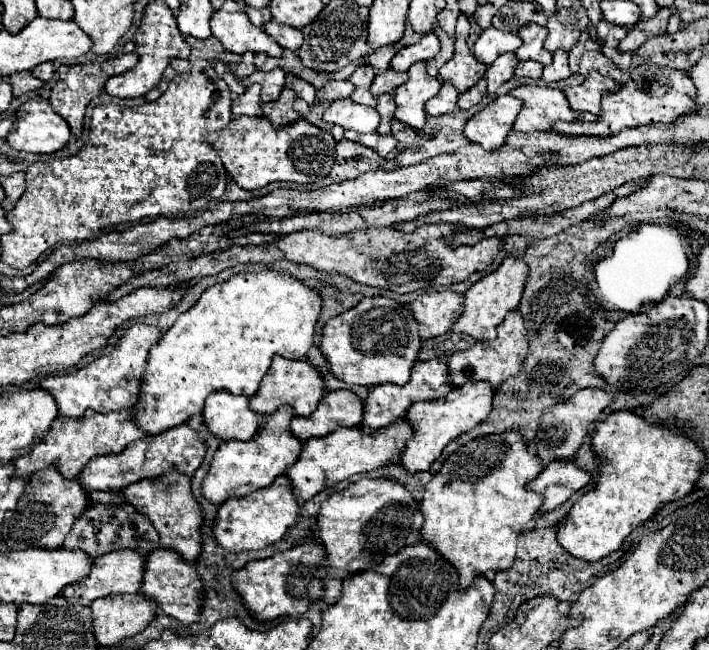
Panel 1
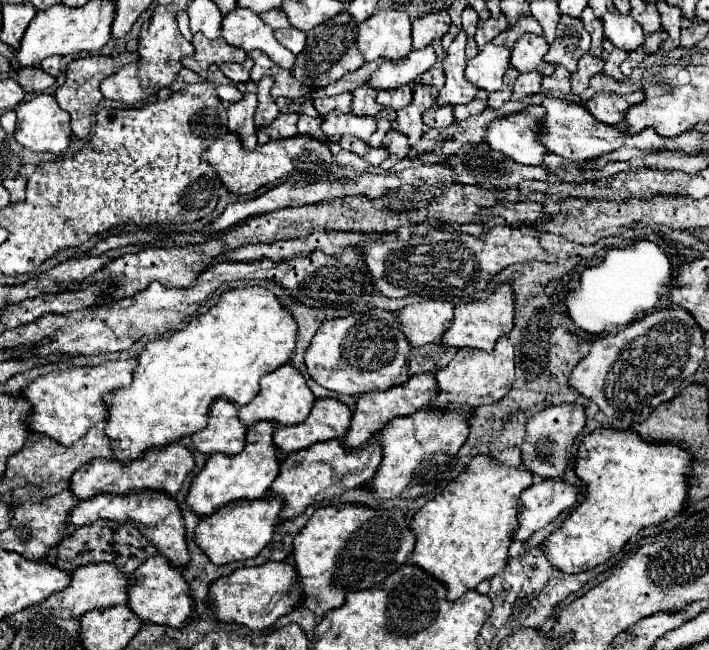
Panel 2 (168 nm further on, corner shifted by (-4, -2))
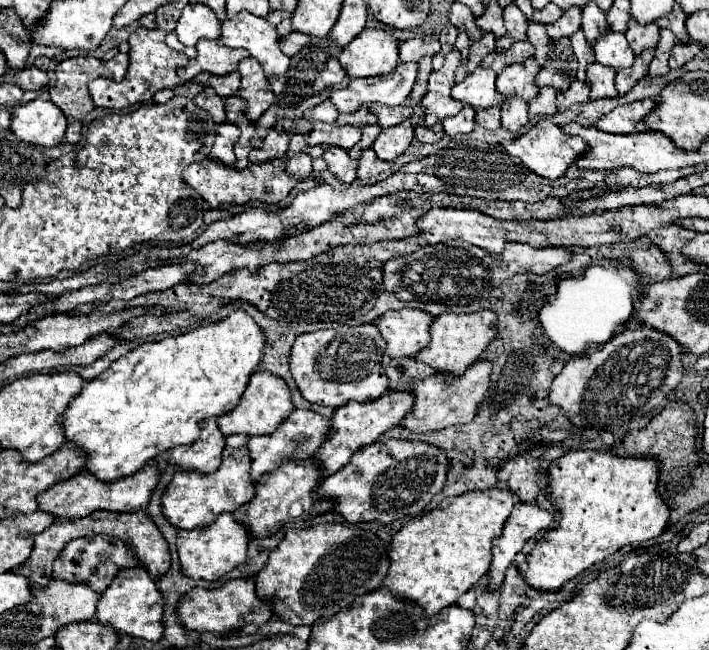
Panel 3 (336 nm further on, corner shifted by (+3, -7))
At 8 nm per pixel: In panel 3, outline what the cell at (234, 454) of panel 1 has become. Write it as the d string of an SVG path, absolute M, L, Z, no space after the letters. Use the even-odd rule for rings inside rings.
M234 434L228 436L226 448L224 448L224 460L220 468L212 474L202 472L176 472L164 498L164 514L176 528L192 530L198 526L208 526L216 520L222 512L234 512L238 506L250 502L256 496L256 486L250 478L250 452L248 452L248 436L246 434Z

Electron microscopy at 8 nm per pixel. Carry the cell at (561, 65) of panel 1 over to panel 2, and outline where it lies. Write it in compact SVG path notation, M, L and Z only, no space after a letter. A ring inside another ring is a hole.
M557 67L551 77L543 77L543 93L545 95L569 95L571 73L565 67Z

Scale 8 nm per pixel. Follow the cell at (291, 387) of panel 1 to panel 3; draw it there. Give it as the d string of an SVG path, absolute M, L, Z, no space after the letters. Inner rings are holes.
M256 370L256 374L250 376L250 386L244 390L240 404L230 412L218 418L218 426L224 432L224 436L232 434L272 434L294 410L292 402L292 392L282 378L266 372L266 370Z

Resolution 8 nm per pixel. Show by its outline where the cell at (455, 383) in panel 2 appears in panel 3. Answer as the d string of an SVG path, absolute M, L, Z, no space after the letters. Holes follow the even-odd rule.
M478 360L466 368L462 376L446 376L436 374L426 380L416 382L412 388L416 400L414 408L406 418L402 420L402 426L406 426L412 432L430 432L430 430L442 430L446 426L456 426L456 424L466 424L474 420L478 402L484 400L488 388L490 388L490 372L492 372L492 362Z

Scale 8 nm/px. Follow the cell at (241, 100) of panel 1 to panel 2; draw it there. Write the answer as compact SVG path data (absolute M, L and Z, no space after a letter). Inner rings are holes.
M245 95L241 101L231 103L229 105L229 121L227 121L227 129L231 133L237 133L237 137L241 137L241 143L247 149L255 149L257 147L257 129L253 123L253 115L257 109L257 97Z

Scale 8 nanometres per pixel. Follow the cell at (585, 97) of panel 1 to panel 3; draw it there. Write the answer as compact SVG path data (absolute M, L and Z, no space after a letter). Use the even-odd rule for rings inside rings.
M638 100L632 104L624 104L614 108L612 112L598 118L596 128L612 134L632 134L632 132L644 132L646 126L640 122L650 110L654 108L654 100Z

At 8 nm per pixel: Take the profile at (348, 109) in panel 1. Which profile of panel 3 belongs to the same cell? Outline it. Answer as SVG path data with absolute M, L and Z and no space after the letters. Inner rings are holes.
M314 122L314 130L306 136L306 142L310 146L326 144L326 146L342 146L350 150L354 144L358 144L360 136L362 136L360 126L338 126L338 124Z

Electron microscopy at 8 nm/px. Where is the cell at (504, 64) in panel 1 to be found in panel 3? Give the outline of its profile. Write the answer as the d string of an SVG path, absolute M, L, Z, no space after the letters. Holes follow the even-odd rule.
M492 106L492 108L478 108L476 110L476 122L484 128L496 130L500 128L500 106Z

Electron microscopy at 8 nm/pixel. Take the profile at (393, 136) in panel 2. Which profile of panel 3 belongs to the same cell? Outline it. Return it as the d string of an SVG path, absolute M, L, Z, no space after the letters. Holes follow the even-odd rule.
M366 148L360 156L360 166L358 166L358 178L362 182L374 182L374 178L378 178L382 172L386 172L392 166L392 162L380 160L374 154L374 148Z

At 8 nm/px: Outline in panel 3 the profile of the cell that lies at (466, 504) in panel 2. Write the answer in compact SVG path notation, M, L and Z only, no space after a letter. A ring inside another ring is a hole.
M506 484L488 490L470 490L446 498L436 510L416 516L394 534L390 544L390 570L384 586L398 598L412 598L426 614L434 616L470 590L492 562L492 540L502 534L514 506L514 494Z

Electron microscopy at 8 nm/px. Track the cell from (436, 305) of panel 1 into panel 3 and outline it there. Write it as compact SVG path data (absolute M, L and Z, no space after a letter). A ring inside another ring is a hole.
M414 308L386 312L380 318L378 328L386 338L386 352L390 354L390 358L418 354L426 346L426 342L430 342L432 320L434 316Z

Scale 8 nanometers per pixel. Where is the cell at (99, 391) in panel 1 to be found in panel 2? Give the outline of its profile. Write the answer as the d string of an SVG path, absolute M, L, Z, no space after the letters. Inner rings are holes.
M131 357L125 361L103 361L99 365L73 367L37 377L21 393L21 397L25 397L33 409L33 413L27 419L29 431L43 433L61 445L73 445L79 437L87 433L91 425L107 417L107 407L101 397L109 391L131 385L135 365L137 365L137 357Z

